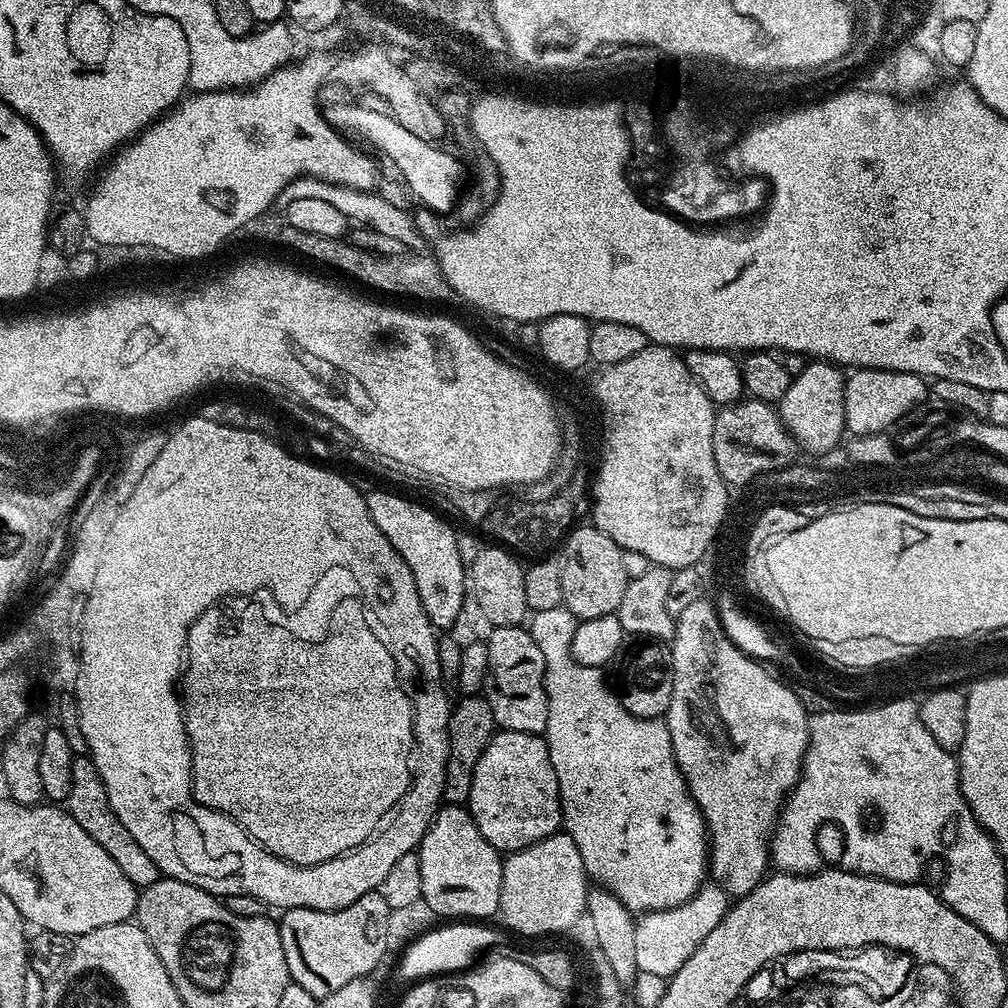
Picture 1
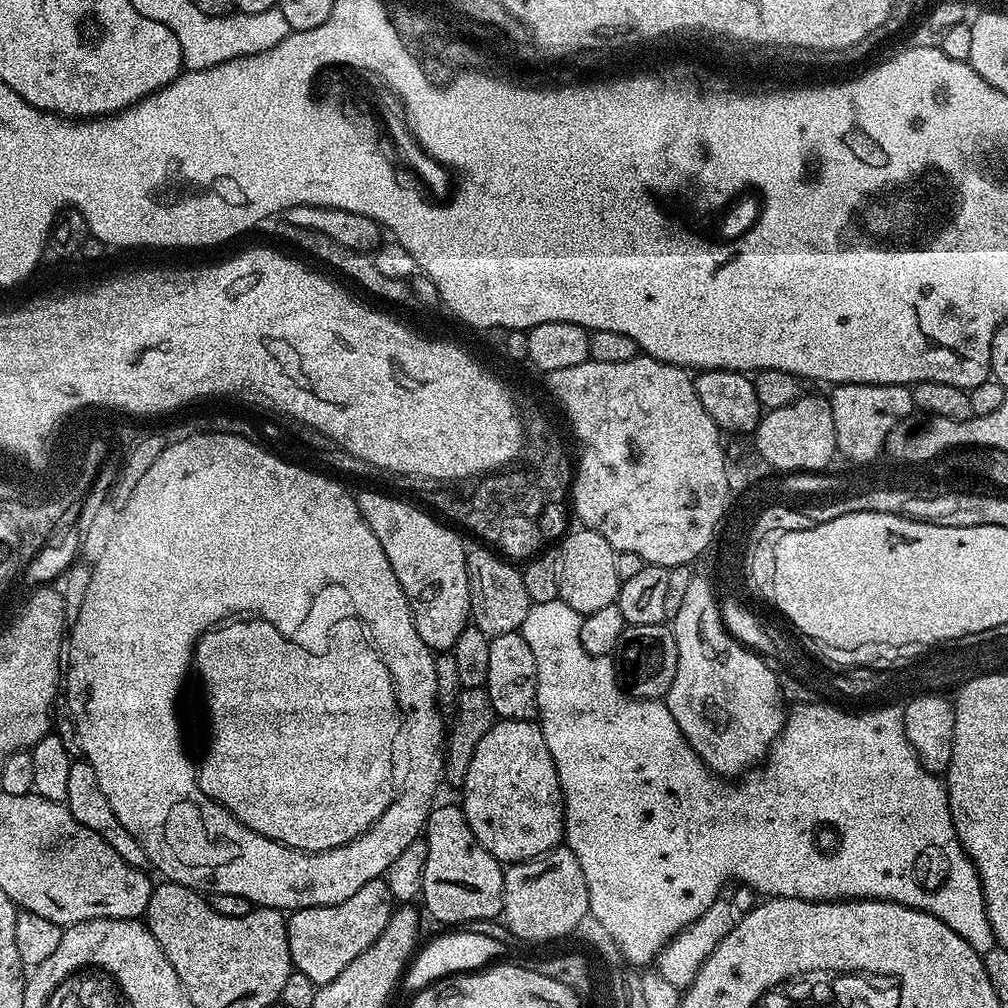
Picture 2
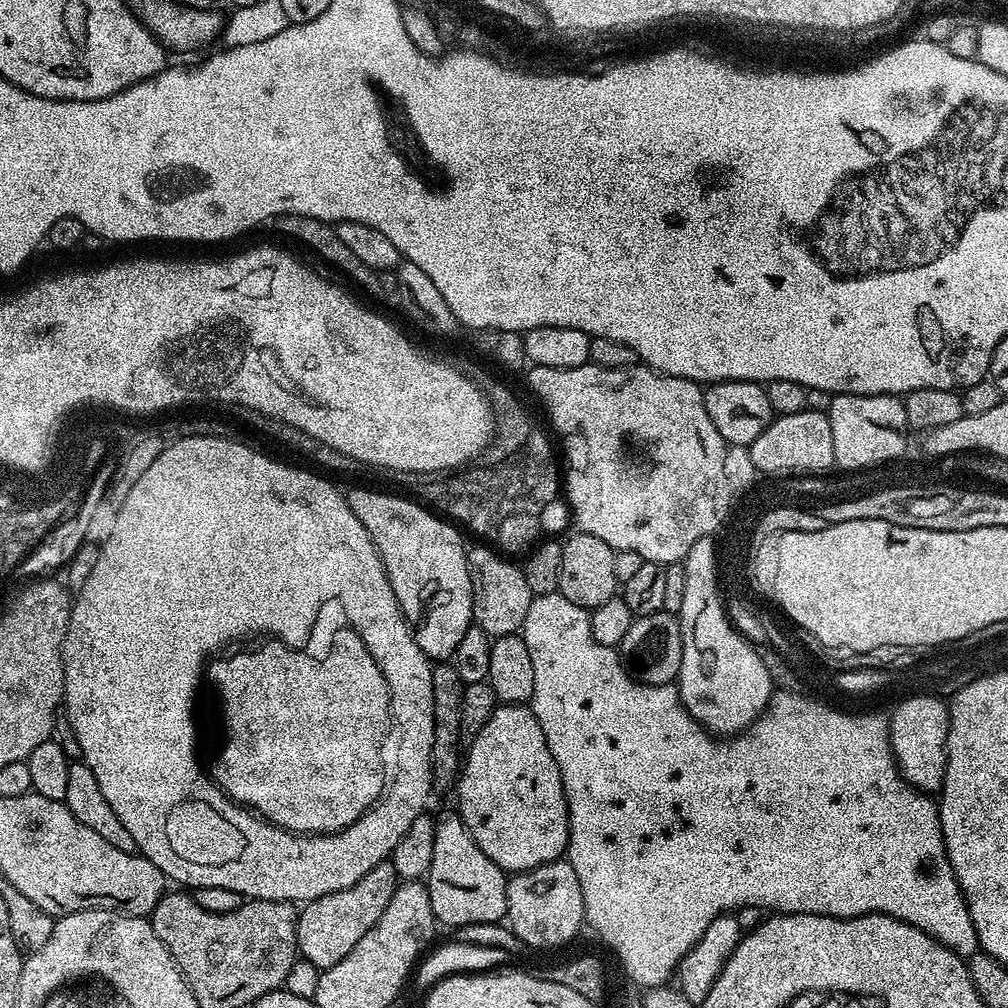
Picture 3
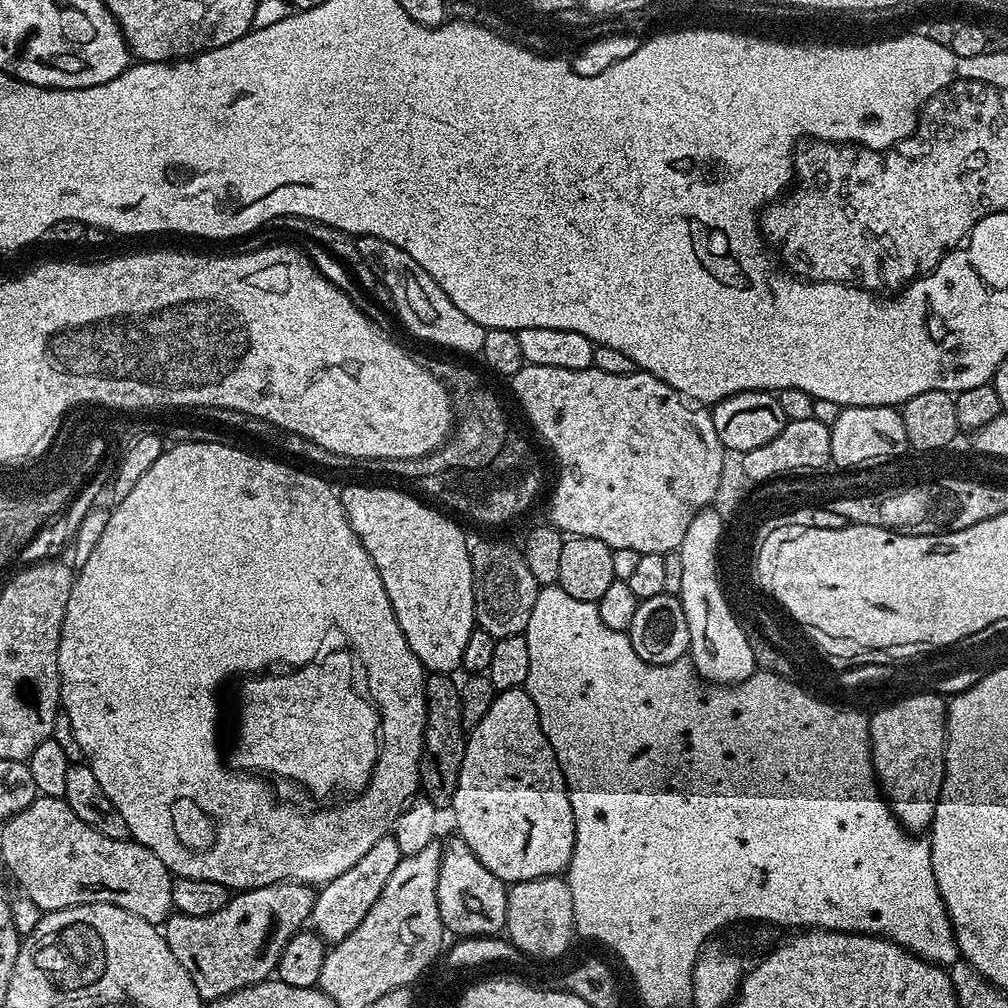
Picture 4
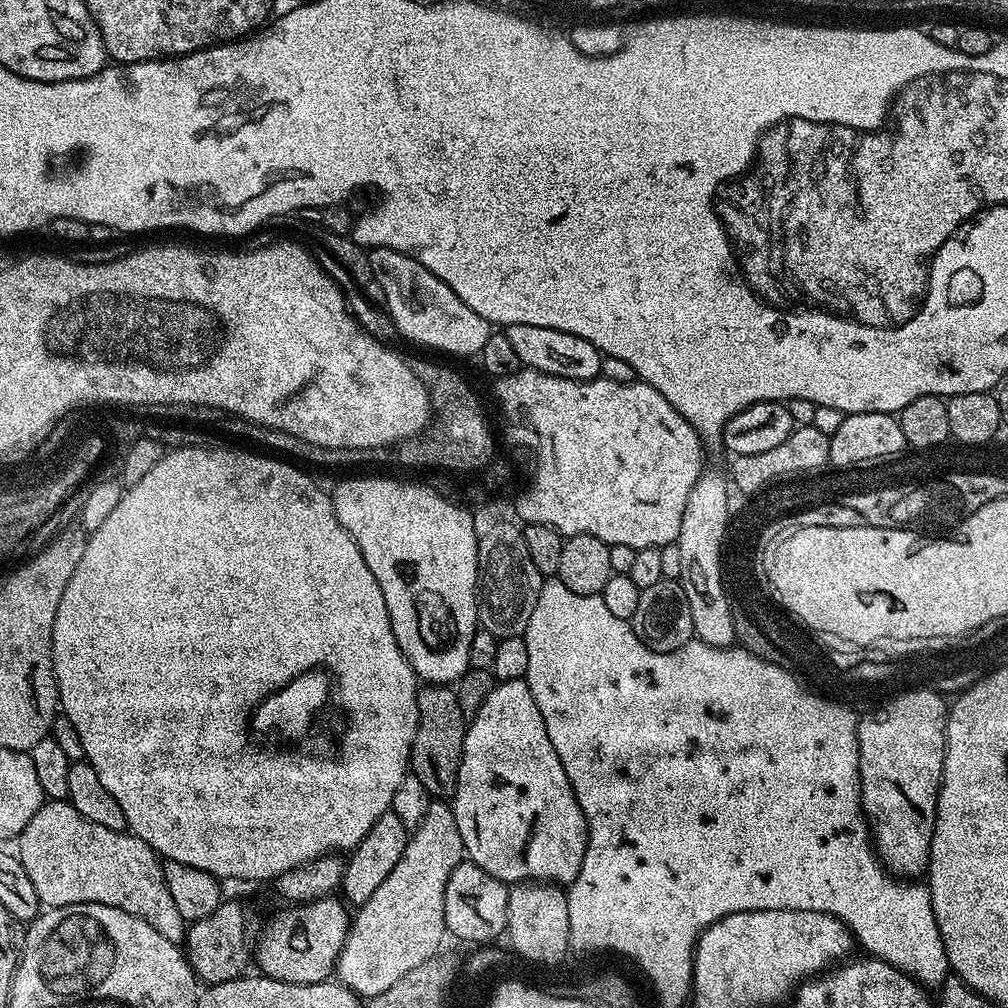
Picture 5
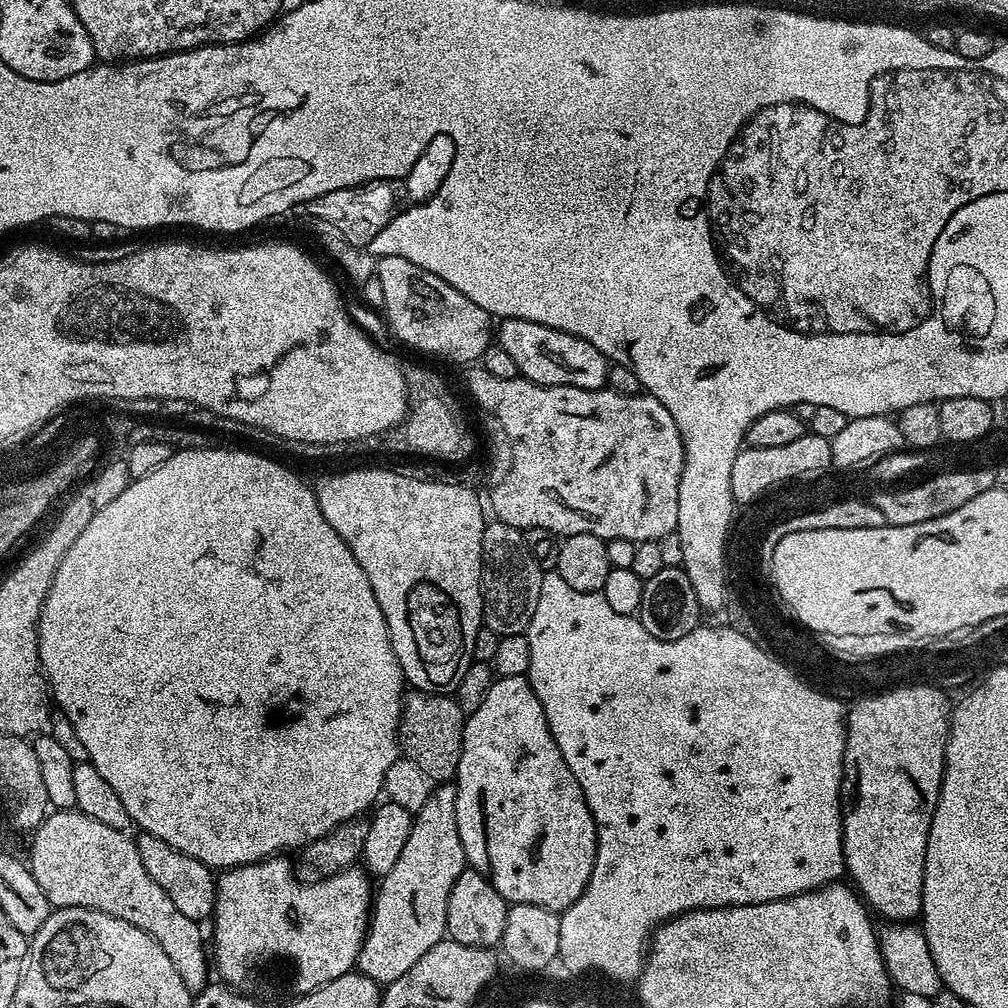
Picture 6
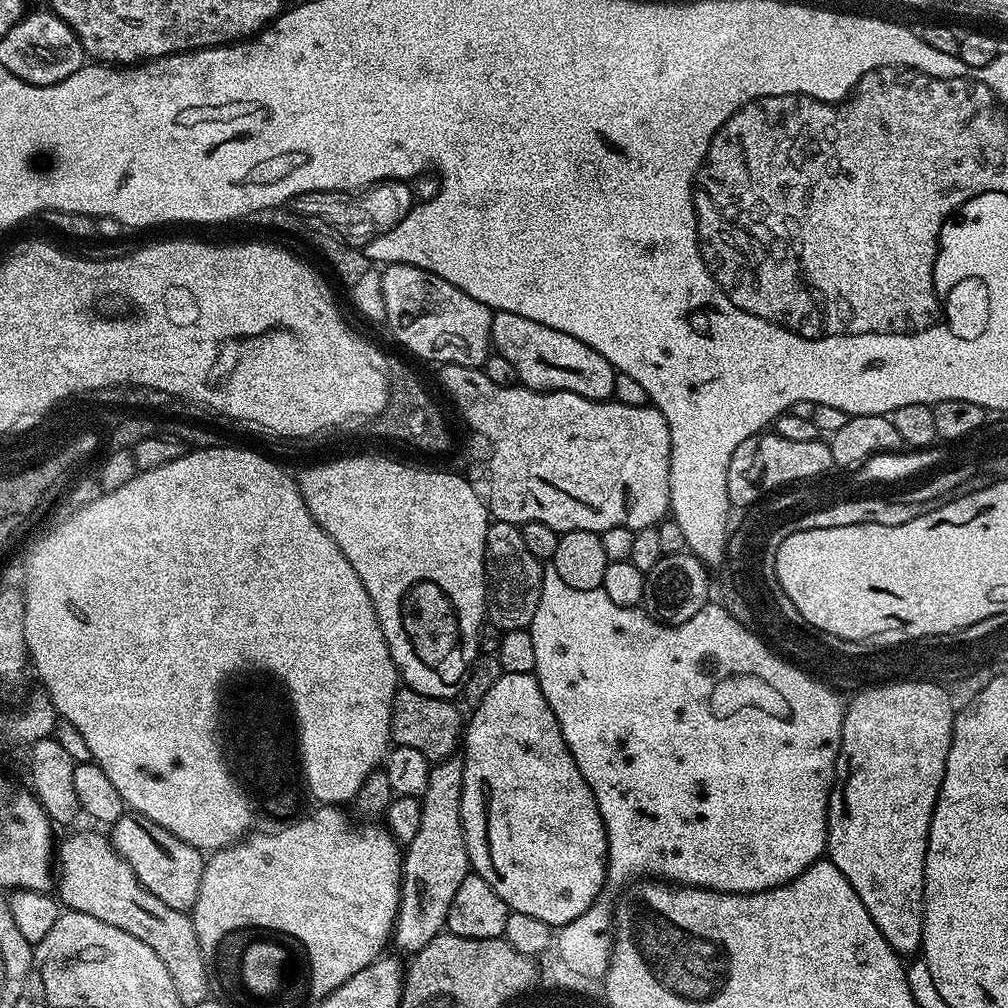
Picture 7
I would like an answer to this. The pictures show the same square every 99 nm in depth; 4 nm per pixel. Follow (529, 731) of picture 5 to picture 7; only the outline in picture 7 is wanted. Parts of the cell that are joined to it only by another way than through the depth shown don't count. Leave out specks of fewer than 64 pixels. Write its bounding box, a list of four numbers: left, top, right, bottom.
[460,672,608,929]

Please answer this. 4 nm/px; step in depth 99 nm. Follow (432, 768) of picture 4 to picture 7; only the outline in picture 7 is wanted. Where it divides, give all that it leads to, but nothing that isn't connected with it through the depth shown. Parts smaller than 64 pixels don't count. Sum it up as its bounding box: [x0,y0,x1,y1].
[390,686,466,762]

